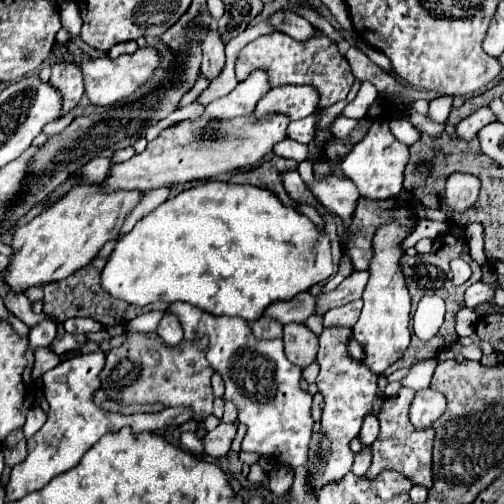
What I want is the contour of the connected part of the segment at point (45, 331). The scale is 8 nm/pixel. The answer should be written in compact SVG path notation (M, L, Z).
M42 321L30 329L28 343L32 347L48 347L54 337L56 337L56 323L54 321Z

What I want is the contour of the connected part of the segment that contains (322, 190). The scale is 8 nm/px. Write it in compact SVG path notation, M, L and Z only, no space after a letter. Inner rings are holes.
M304 159L298 165L298 173L304 179L304 183L310 187L310 191L316 195L316 199L328 211L334 211L342 219L350 219L352 209L356 207L356 201L360 197L356 191L356 185L350 179L336 177L332 173L322 177L322 179L316 179L310 159Z

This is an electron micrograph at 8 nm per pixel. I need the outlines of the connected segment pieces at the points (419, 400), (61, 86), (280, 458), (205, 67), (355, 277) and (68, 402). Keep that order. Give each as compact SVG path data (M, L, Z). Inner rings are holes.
M418 391L410 405L410 421L416 429L432 427L434 421L446 411L446 397L438 391Z
M62 61L52 67L52 77L50 85L54 85L62 97L64 97L64 107L62 115L66 115L72 107L78 105L82 93L84 93L84 77L80 67L74 61Z
M172 303L166 310L180 319L184 340L202 337L210 339L208 363L224 379L224 399L232 401L238 409L238 421L246 425L242 451L268 455L286 467L300 467L308 461L308 443L312 439L312 401L314 395L300 389L302 367L294 367L284 355L282 339L258 341L254 339L248 321L236 317L208 315L188 303Z
M216 27L208 29L208 35L202 41L202 55L202 75L214 79L224 67L224 41Z
M354 271L332 293L320 293L318 295L316 313L324 315L332 307L340 307L340 305L346 305L354 299L360 299L366 283L368 283L368 271Z
M88 353L88 355L76 355L72 359L66 359L58 363L54 369L44 373L44 393L46 401L50 405L48 421L44 427L28 439L28 457L24 463L16 465L10 475L10 483L6 485L6 499L18 501L24 495L42 489L48 485L56 475L66 473L68 469L76 467L84 453L98 443L102 435L116 433L122 427L130 427L134 435L140 433L154 433L168 425L180 425L192 419L192 411L186 407L172 407L164 409L160 413L134 413L134 415L114 415L114 413L102 413L92 403L92 393L100 387L98 373L104 367L104 353Z

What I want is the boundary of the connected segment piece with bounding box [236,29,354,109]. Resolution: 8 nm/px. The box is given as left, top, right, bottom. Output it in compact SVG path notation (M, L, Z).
M314 29L314 37L308 41L296 41L294 37L274 31L272 35L262 35L260 39L254 39L248 43L236 61L236 77L238 81L244 81L250 71L254 69L268 69L270 75L270 85L280 87L280 85L314 85L320 91L320 103L318 107L330 107L340 99L346 99L354 75L350 71L348 61L338 53L338 45L320 29Z

